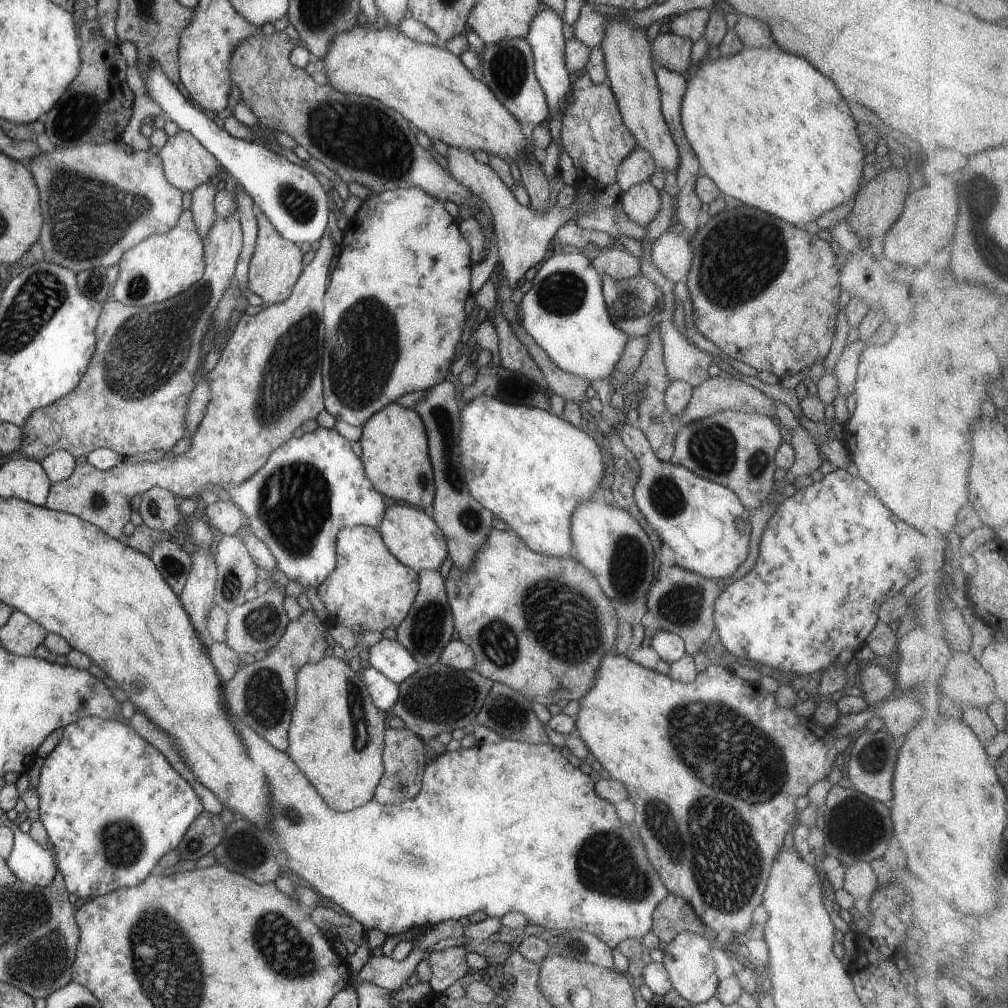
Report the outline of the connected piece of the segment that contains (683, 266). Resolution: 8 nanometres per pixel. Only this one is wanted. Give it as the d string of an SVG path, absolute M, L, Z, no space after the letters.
M669 230L651 243L650 257L661 274L672 283L676 283L683 280L688 273L692 250L687 240L679 233Z

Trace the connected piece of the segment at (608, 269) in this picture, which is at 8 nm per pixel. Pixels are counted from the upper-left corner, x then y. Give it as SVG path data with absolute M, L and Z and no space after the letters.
M604 248L591 262L597 274L609 276L614 281L626 279L640 273L640 260L627 249Z

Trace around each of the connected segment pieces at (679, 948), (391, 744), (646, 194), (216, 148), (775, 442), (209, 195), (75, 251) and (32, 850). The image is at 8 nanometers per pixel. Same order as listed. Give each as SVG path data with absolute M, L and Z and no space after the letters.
M680 932L662 950L660 963L664 966L670 985L681 995L681 998L693 1005L707 1002L716 994L719 980L715 974L712 950L703 935L694 932Z
M384 728L382 763L384 771L372 796L376 803L392 805L399 800L413 798L419 792L425 766L425 747L422 739L416 734L413 734L409 729Z
M649 181L635 183L631 185L627 190L620 193L618 200L618 209L625 213L625 216L630 221L633 221L639 226L647 227L653 220L653 217L657 214L660 207L660 191L655 189Z
M152 63L143 80L149 96L163 109L165 119L172 120L179 129L193 135L201 146L217 159L220 166L225 168L236 184L250 196L255 208L266 216L283 239L300 245L302 242L311 243L319 240L327 232L329 220L327 190L322 188L311 171L289 162L285 157L253 141L236 139L225 129L218 128L212 119L207 118L196 105L193 106L179 93L159 65Z
M725 409L678 427L674 434L674 448L669 462L690 470L699 478L717 483L733 491L749 512L757 508L762 500L768 500L771 496L774 496L771 489L774 482L773 472L775 472L776 467L774 454L782 442L779 429L780 426L775 425L775 422L772 422L765 415Z
M214 181L201 183L191 191L192 203L189 210L191 211L197 234L201 239L206 235L209 227L217 218L216 212L214 211L215 193Z
M121 140L107 144L79 144L53 152L40 152L25 163L37 176L40 213L43 216L39 242L47 262L55 262L75 274L85 268L117 264L121 254L155 233L167 232L181 214L181 192L165 180L159 155L149 151L125 152Z
M18 826L12 831L14 839L5 864L22 883L41 888L47 886L58 871L53 852L35 844Z

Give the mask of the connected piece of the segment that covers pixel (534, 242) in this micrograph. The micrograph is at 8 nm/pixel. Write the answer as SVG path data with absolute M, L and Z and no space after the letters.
M449 147L444 156L447 161L448 173L465 188L468 188L476 199L481 199L489 207L493 217L493 236L496 236L499 266L504 279L511 288L523 285L535 264L547 252L547 244L554 238L556 230L573 218L576 206L559 208L553 205L546 213L539 214L528 206L517 203L509 187L486 164L478 163L471 151L460 151Z

